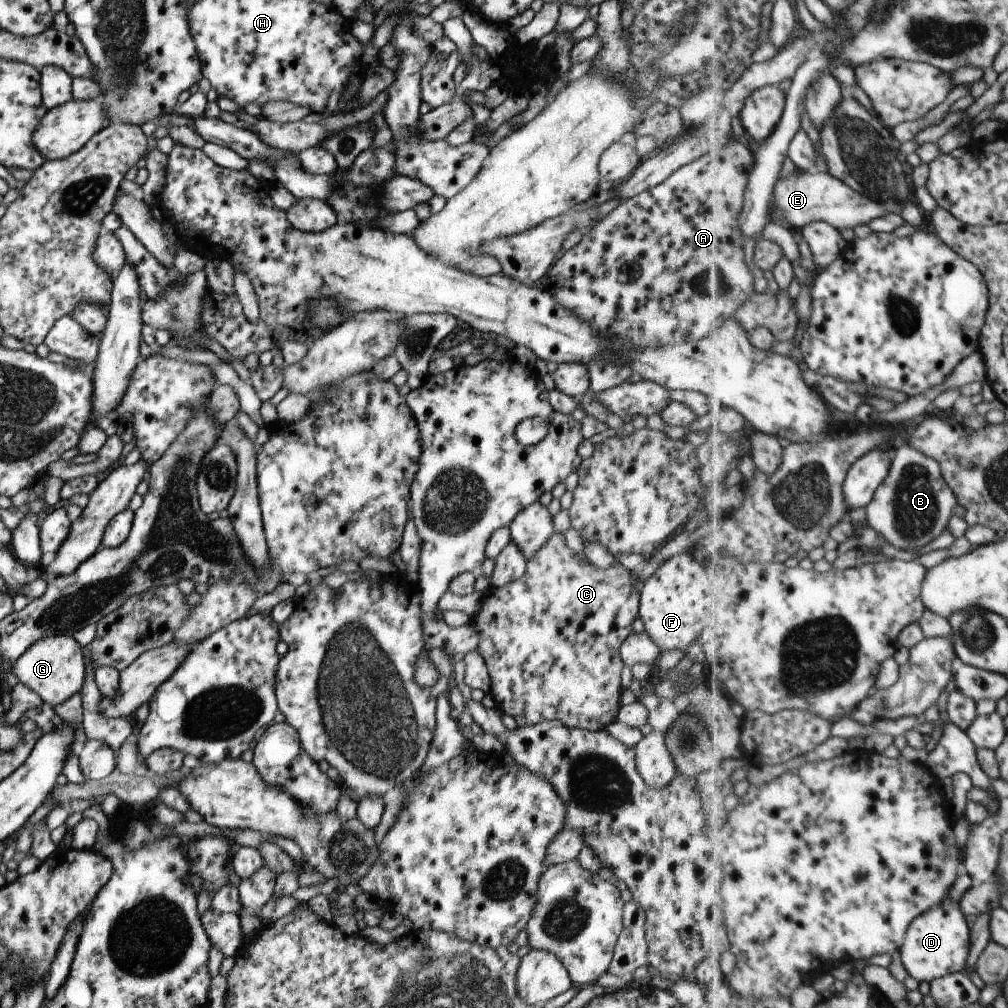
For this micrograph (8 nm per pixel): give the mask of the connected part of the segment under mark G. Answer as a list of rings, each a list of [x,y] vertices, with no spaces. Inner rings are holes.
[[[45,636],[29,644],[29,648],[15,660],[12,672],[19,683],[29,687],[42,702],[51,708],[65,702],[69,696],[80,692],[84,683],[84,660],[81,646],[70,636]]]

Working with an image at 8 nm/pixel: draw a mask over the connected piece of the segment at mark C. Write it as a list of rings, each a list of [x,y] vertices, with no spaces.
[[[553,533],[551,538],[529,560],[526,560],[525,574],[521,578],[505,584],[504,587],[491,587],[485,590],[481,597],[481,610],[475,618],[471,619],[479,636],[475,655],[483,658],[487,667],[489,673],[488,694],[493,698],[495,708],[509,714],[517,726],[532,725],[542,720],[559,720],[567,728],[593,732],[604,729],[615,721],[615,716],[621,705],[619,697],[623,689],[619,684],[619,672],[621,672],[623,663],[618,655],[618,650],[623,639],[632,632],[633,620],[638,617],[638,591],[638,584],[629,578],[629,572],[623,568],[623,565],[615,564],[615,566],[600,570],[591,565],[587,559],[581,560],[581,558],[577,558],[577,554],[569,552],[569,548],[565,546],[565,537]]]

